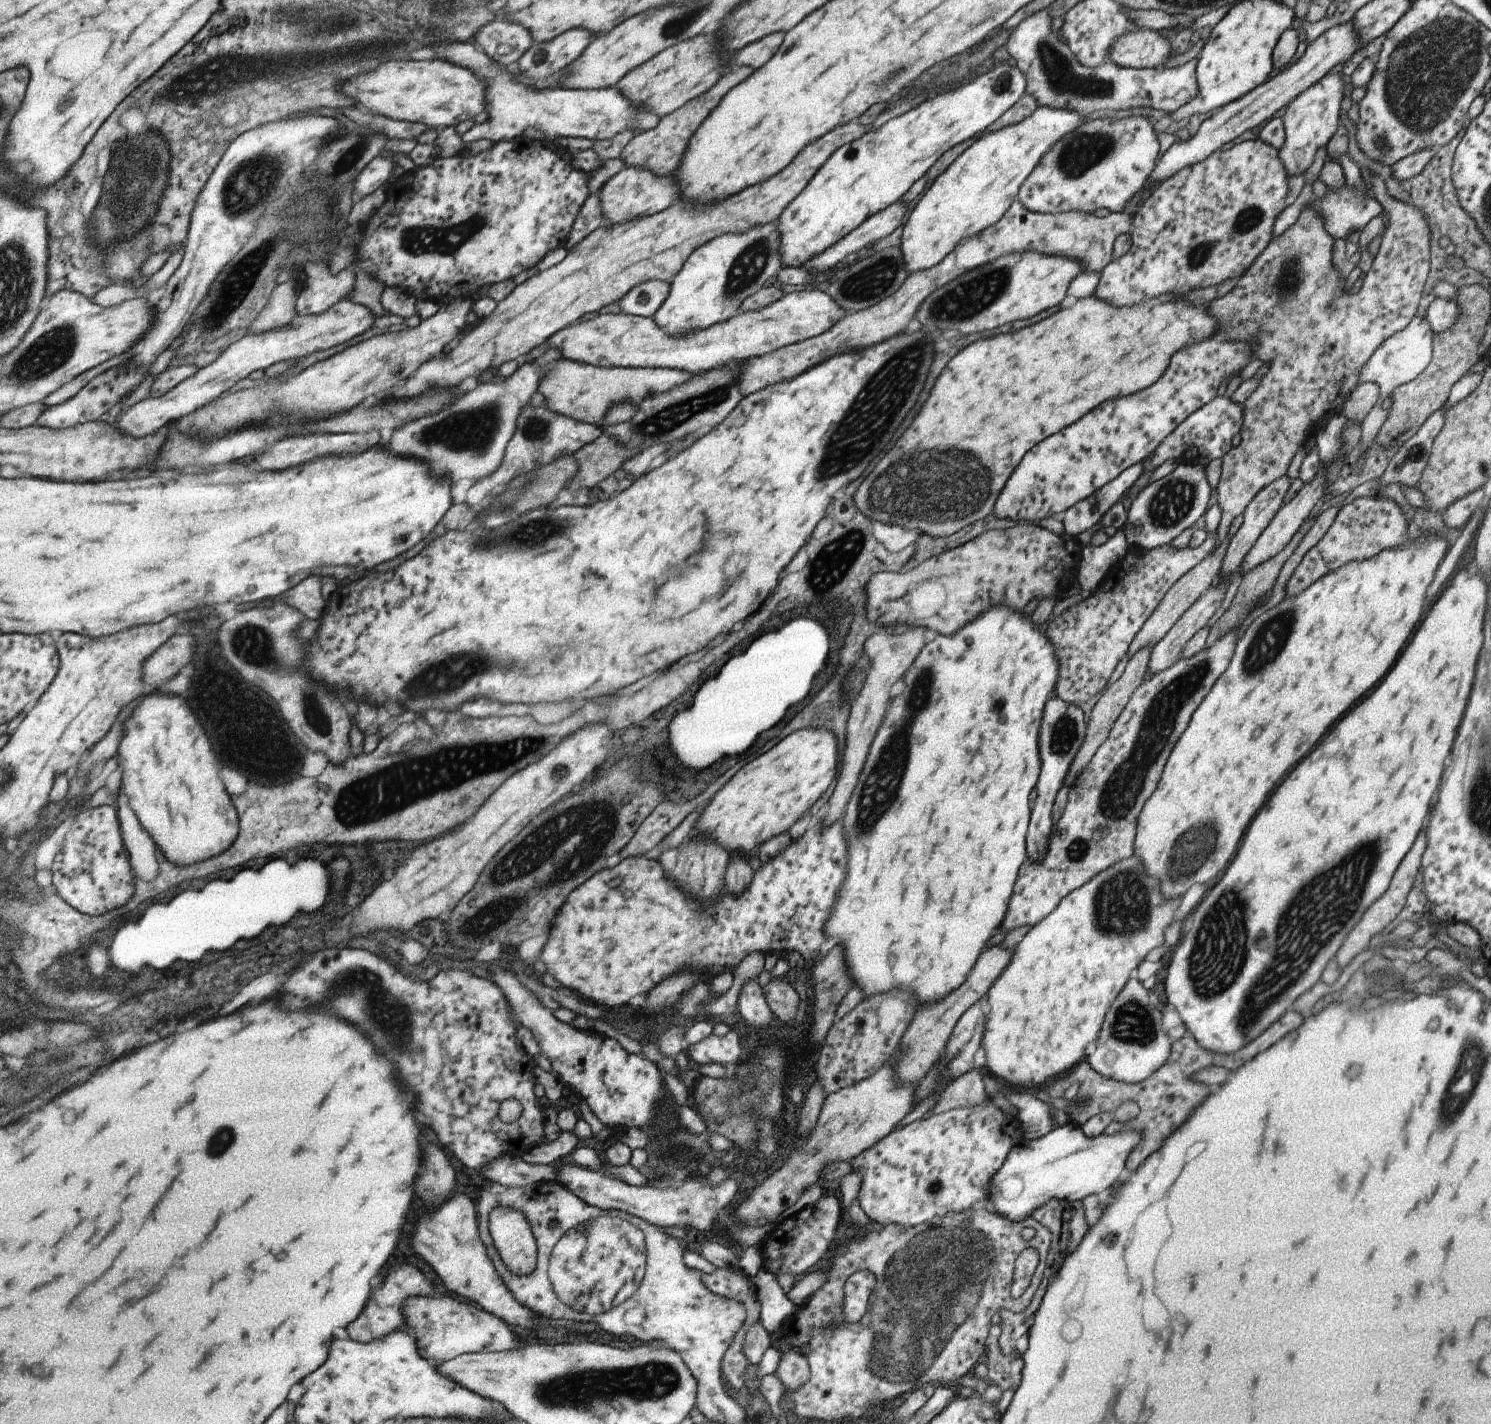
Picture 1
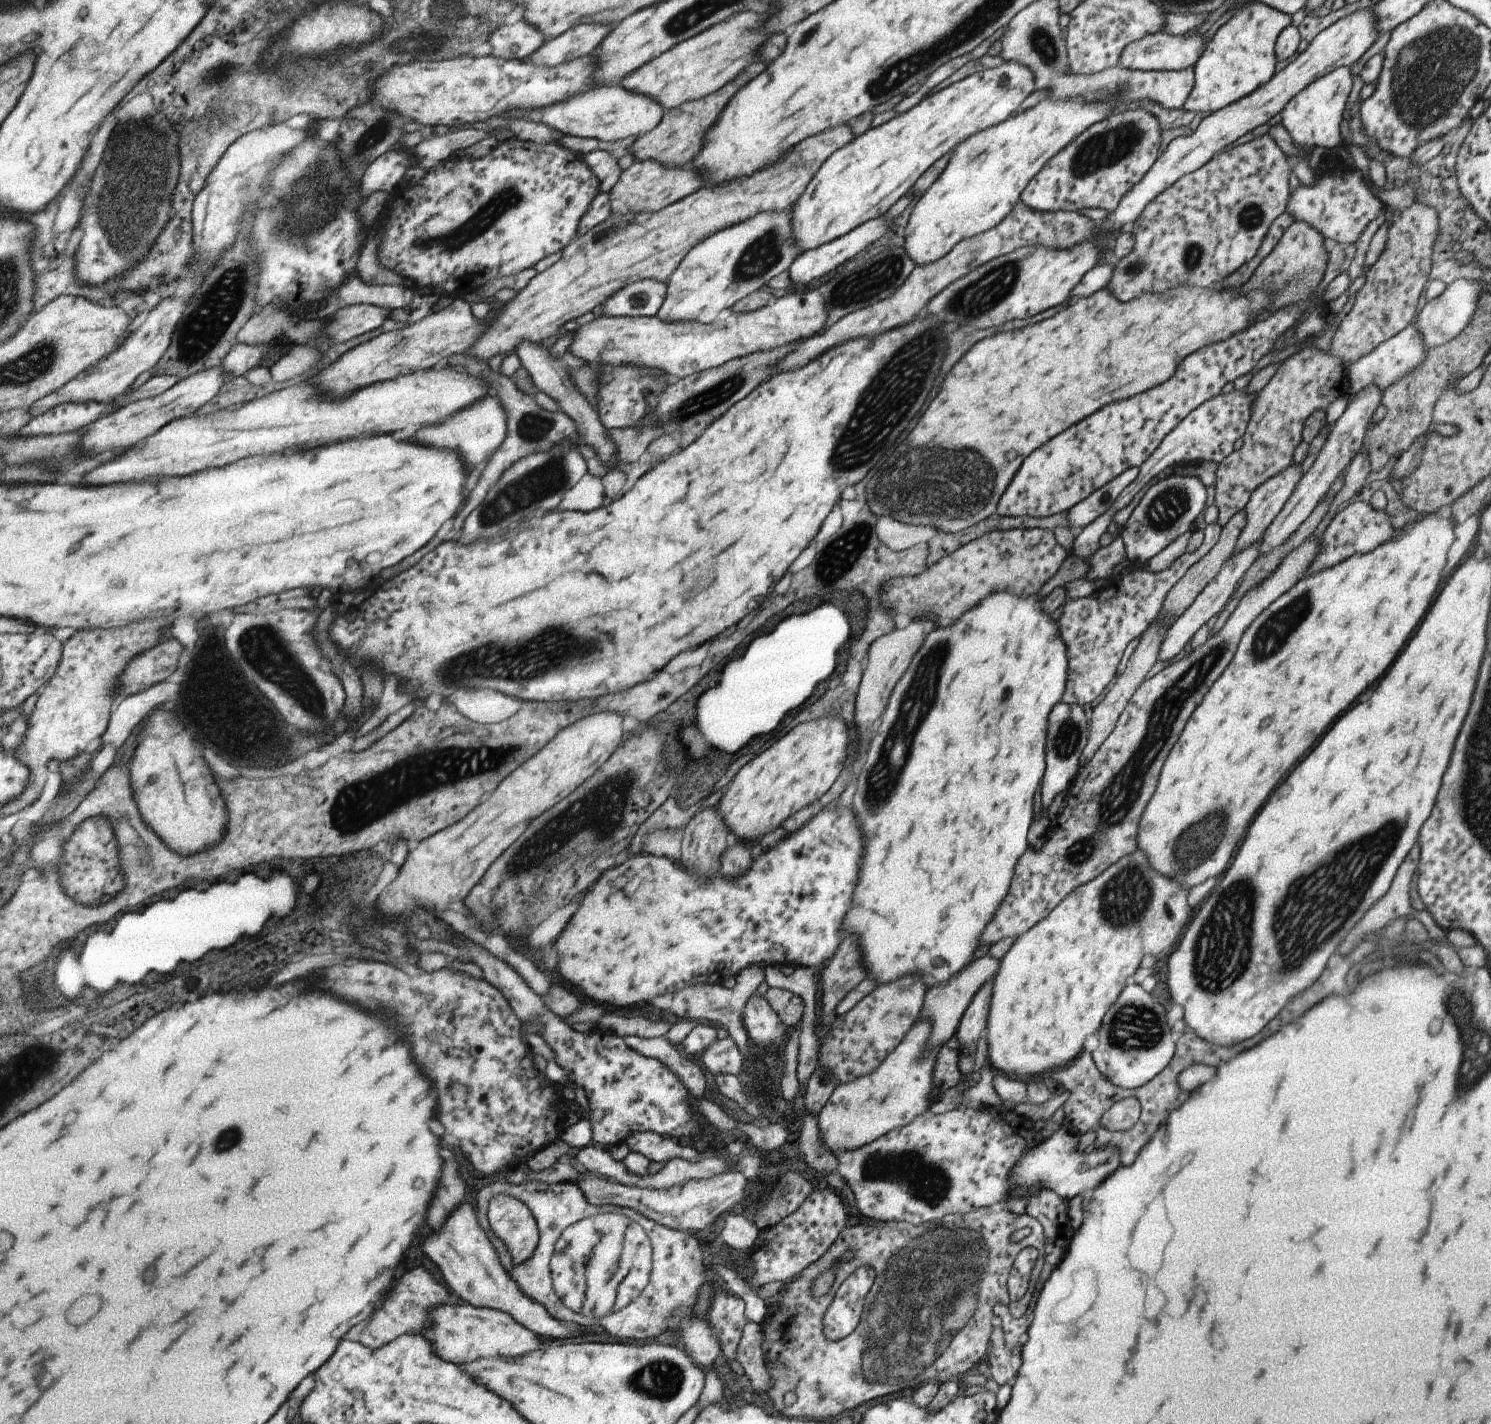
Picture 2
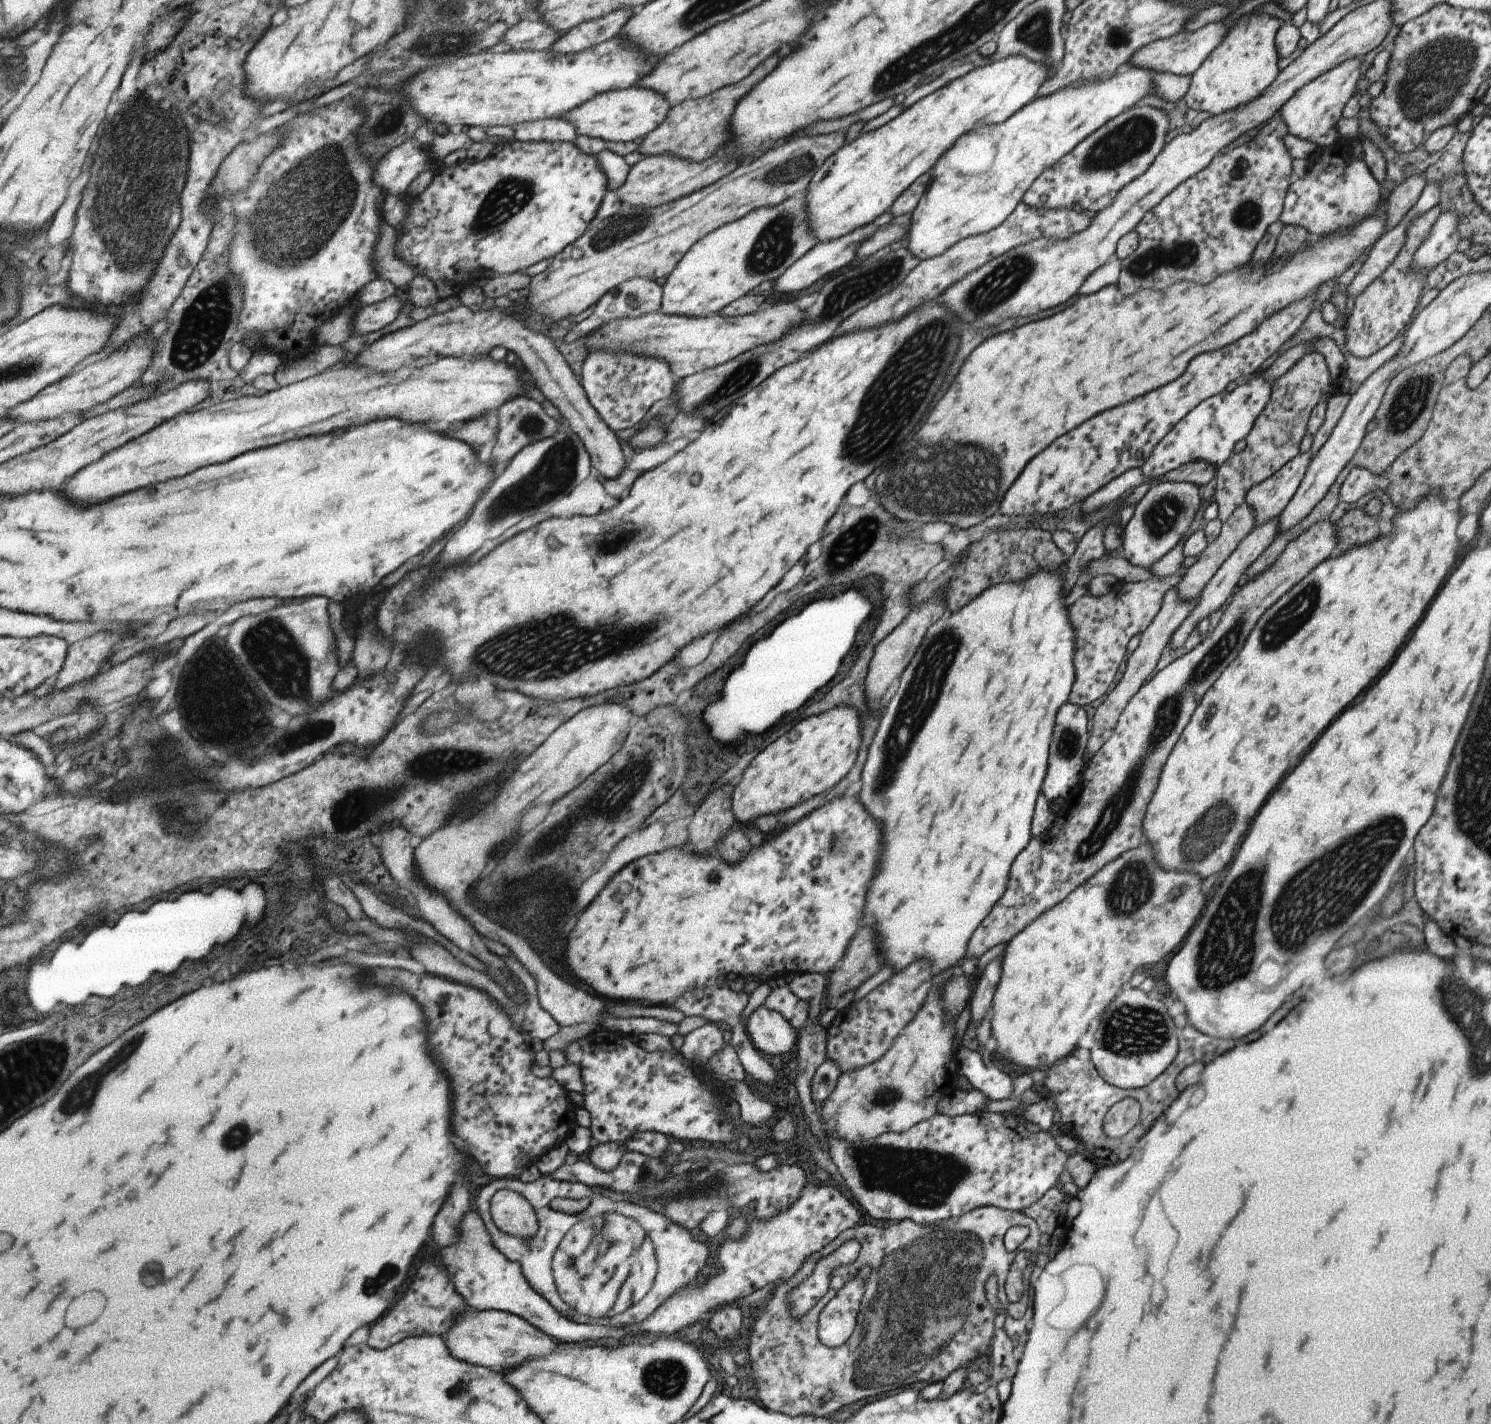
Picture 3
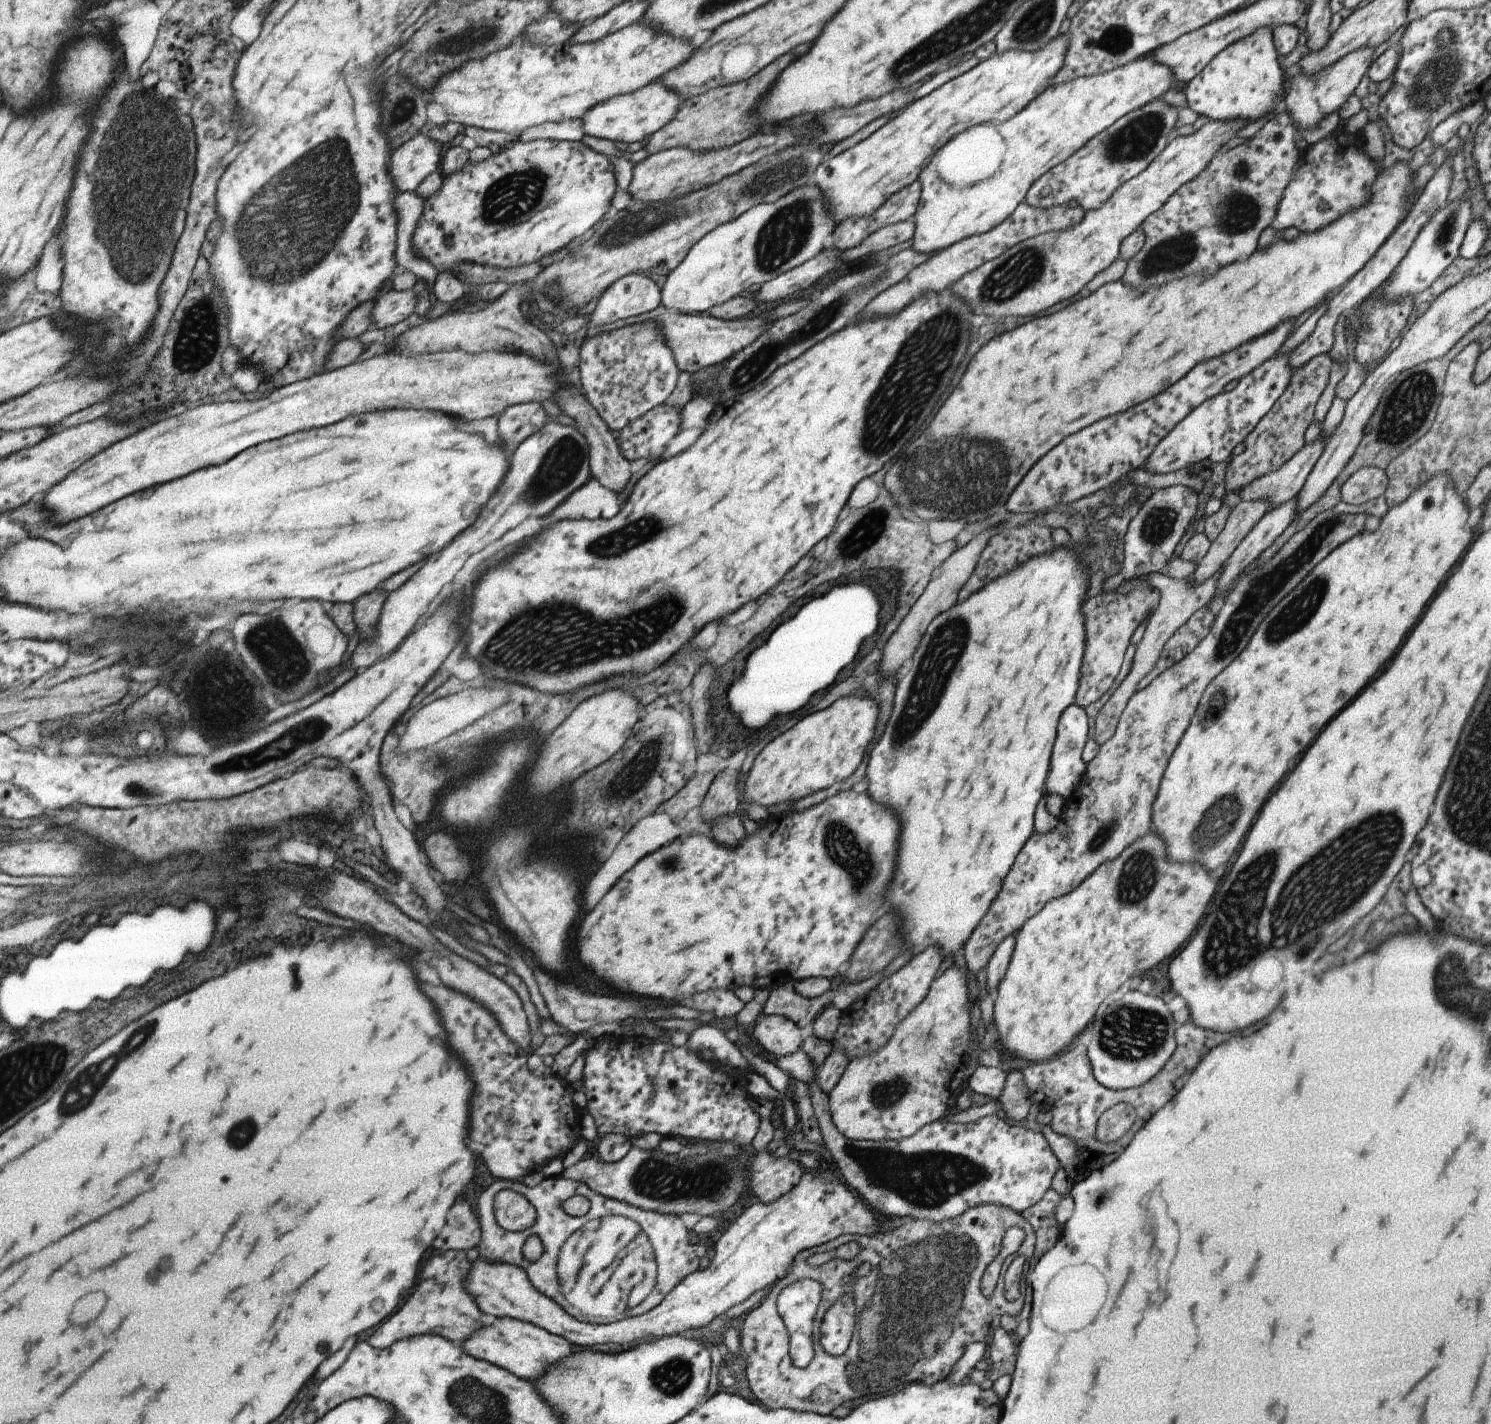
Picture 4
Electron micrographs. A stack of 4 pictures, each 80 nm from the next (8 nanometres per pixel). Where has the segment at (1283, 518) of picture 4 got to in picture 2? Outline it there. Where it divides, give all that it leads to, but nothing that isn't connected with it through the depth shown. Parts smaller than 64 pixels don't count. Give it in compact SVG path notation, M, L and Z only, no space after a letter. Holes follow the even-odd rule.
M1260 538L1239 554L1231 554L1231 557L1223 563L1223 566L1221 566L1219 572L1213 577L1213 580L1201 590L1195 597L1195 600L1193 600L1193 602L1166 628L1157 651L1157 661L1167 662L1167 660L1171 660L1175 654L1183 650L1183 646L1190 642L1191 637L1198 628L1201 628L1211 616L1215 616L1215 614L1220 612L1225 606L1227 599L1233 594L1237 586L1237 580L1243 576L1245 570L1247 570L1249 565L1258 557L1259 541Z

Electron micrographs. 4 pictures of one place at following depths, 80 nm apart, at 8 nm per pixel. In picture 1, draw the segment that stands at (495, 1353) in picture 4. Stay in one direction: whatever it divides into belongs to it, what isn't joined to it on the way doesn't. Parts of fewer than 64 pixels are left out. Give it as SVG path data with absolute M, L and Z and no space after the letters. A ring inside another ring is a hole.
M451 1294L447 1296L411 1296L407 1298L402 1312L406 1321L406 1329L411 1330L417 1340L419 1355L427 1361L447 1361L464 1353L500 1352L519 1347L516 1336L507 1328L507 1324L503 1320L483 1311L473 1303L457 1300Z

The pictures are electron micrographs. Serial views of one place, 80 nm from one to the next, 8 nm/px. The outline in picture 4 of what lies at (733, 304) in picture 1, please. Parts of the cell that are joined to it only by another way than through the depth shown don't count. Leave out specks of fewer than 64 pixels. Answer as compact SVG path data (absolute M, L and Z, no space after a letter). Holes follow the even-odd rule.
M803 184L799 188L793 188L776 202L753 206L738 218L717 226L697 240L677 268L667 275L660 290L660 304L679 313L702 315L707 308L723 304L747 290L749 286L763 285L817 256L828 245L834 226L835 222L829 214L827 202L819 186Z

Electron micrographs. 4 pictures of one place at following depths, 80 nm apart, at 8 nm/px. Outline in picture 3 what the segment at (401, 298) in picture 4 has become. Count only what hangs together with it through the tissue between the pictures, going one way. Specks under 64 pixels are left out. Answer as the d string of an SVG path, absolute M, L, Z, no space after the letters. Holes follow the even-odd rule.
M397 296L373 305L359 306L357 314L353 318L353 330L356 334L370 334L374 331L381 331L397 320L405 309L406 300L401 300Z

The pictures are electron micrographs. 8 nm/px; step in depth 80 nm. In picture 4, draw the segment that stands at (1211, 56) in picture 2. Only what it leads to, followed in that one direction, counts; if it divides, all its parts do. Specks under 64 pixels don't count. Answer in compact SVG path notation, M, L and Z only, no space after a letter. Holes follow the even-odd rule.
M1257 28L1253 34L1245 36L1229 47L1223 48L1197 76L1185 85L1185 99L1188 108L1197 116L1206 116L1209 120L1247 120L1254 122L1271 112L1281 110L1286 91L1283 88L1283 72L1277 64L1277 54L1271 40L1270 28Z

